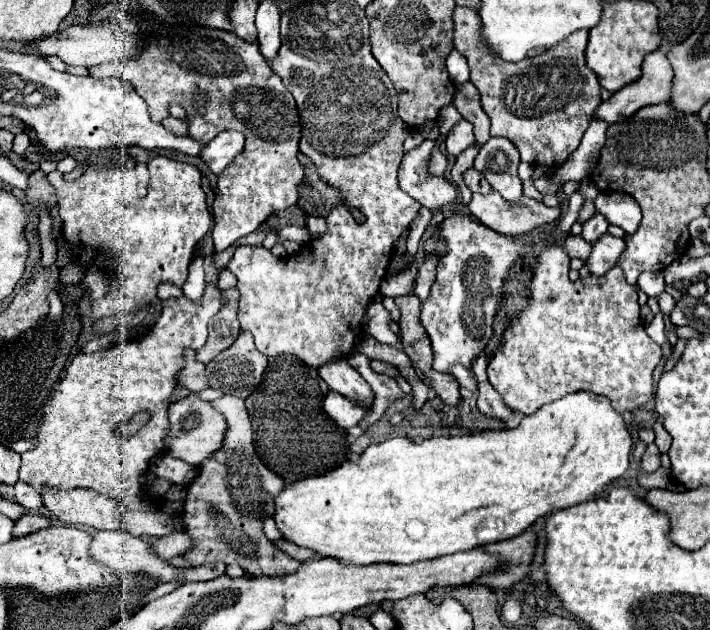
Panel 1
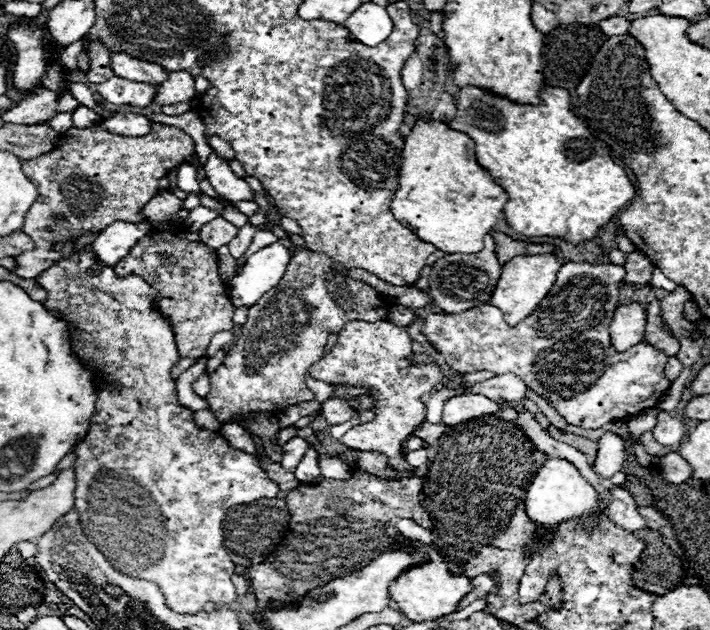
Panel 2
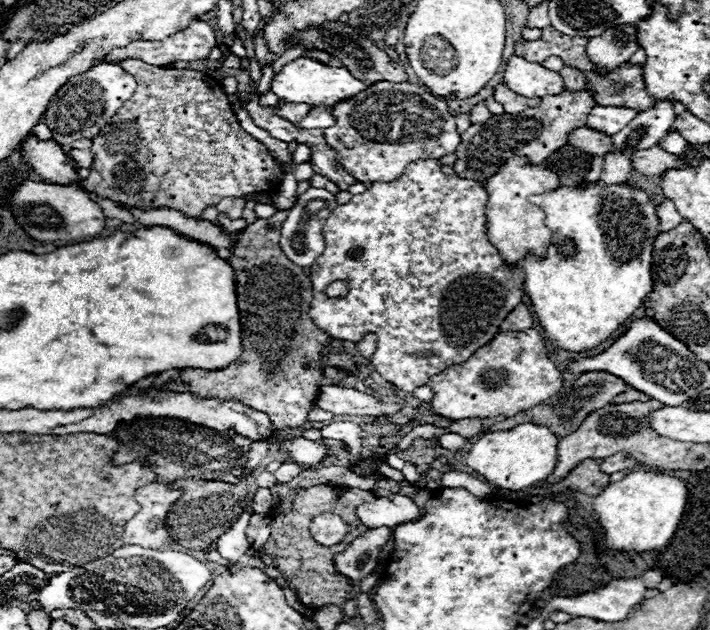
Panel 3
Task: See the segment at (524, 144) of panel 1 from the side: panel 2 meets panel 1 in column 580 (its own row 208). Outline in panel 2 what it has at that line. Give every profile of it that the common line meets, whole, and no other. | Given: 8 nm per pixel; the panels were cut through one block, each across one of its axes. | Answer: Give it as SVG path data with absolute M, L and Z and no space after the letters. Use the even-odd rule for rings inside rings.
M152 122L152 132L146 136L118 136L118 134L108 134L100 126L90 126L90 128L70 128L66 134L56 144L58 148L36 156L32 160L22 162L22 170L32 182L36 182L38 188L38 198L32 204L32 208L26 214L26 222L22 226L22 232L26 232L36 248L30 250L28 254L16 256L16 268L12 270L18 278L36 278L40 272L44 272L48 266L52 266L56 260L60 260L60 254L52 252L50 246L54 242L64 242L70 238L80 238L86 232L100 232L104 226L124 220L124 222L142 222L144 216L140 214L140 206L152 198L152 194L158 192L158 182L164 178L172 168L176 168L180 162L186 160L186 156L194 154L194 142L192 138L174 126L166 126L160 122ZM62 214L66 222L58 220L56 216Z

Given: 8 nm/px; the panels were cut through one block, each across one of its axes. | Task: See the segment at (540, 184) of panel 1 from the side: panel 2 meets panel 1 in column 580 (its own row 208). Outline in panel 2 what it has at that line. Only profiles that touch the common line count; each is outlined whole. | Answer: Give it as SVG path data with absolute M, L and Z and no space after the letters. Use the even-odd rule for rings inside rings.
M160 190L148 204L142 208L142 214L150 222L166 222L182 208L182 200L168 190Z

